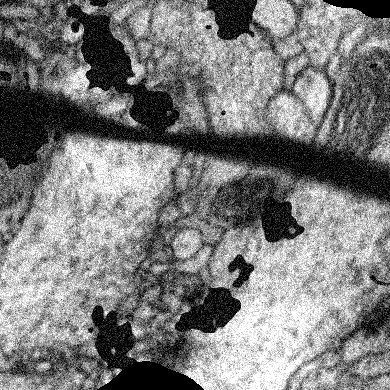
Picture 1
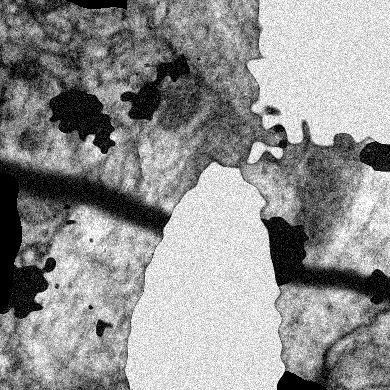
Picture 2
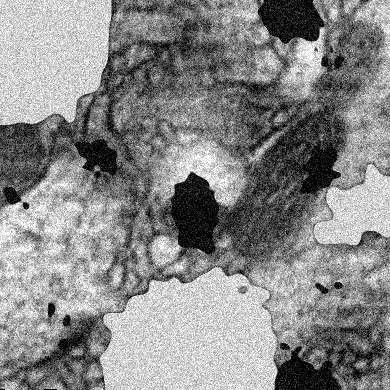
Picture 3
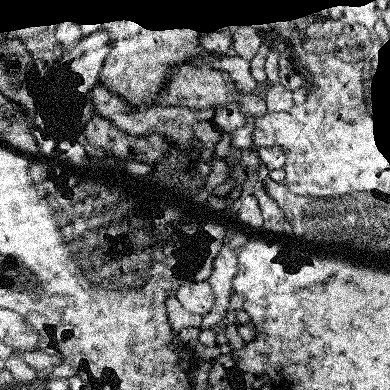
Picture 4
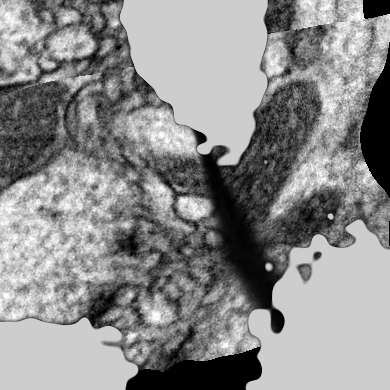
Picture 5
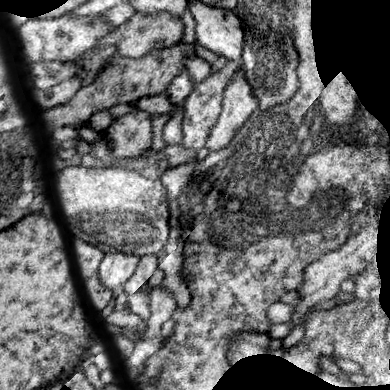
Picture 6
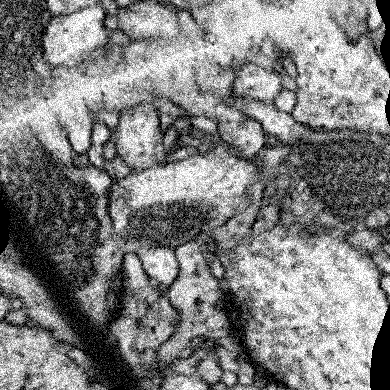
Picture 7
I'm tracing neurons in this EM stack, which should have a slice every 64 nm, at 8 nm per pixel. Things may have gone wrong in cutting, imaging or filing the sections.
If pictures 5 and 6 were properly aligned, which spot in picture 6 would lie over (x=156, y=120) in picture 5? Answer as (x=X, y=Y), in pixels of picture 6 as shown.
(x=79, y=182)

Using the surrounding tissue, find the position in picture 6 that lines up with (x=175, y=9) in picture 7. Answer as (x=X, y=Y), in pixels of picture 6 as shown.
(x=132, y=21)

